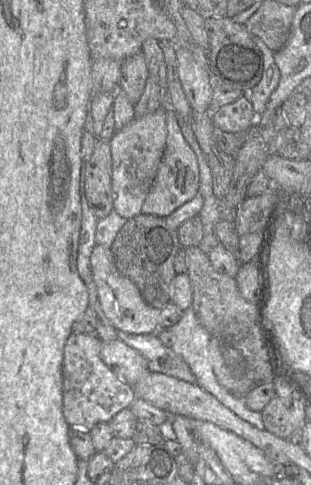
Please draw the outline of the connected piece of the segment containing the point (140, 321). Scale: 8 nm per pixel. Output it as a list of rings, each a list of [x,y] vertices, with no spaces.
[[[96,244],[90,260],[101,307],[107,319],[116,330],[139,335],[152,334],[160,329],[161,309],[149,305],[143,298],[137,285],[119,272],[110,248]]]

